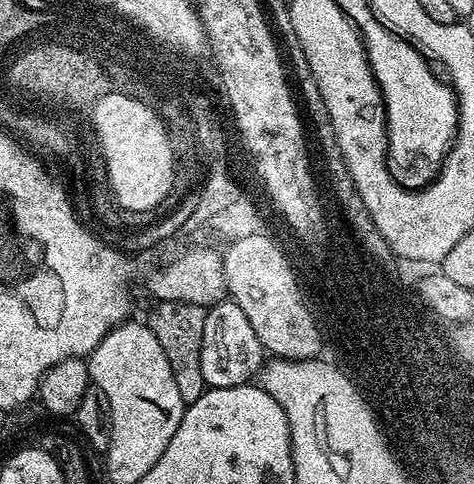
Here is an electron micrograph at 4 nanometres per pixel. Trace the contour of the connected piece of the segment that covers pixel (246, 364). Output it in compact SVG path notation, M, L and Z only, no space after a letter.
M224 300L207 310L205 332L201 340L201 376L211 388L245 386L260 373L265 362L265 351L257 332L249 325L245 312L236 302Z

